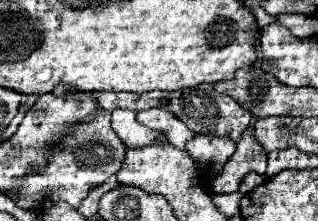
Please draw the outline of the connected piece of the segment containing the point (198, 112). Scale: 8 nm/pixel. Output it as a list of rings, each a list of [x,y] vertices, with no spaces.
[[[203,84],[197,88],[183,88],[179,92],[147,92],[147,94],[133,94],[133,92],[107,92],[107,94],[95,94],[95,98],[99,98],[99,102],[103,102],[103,108],[107,112],[115,110],[115,108],[129,108],[129,110],[147,110],[147,108],[167,108],[169,112],[173,112],[181,122],[185,122],[195,134],[205,134],[205,136],[219,136],[219,138],[229,138],[235,144],[241,140],[243,132],[247,130],[249,122],[251,122],[251,114],[247,110],[243,110],[243,106],[239,106],[235,100],[227,98],[225,94],[219,94],[213,90],[213,84]]]

